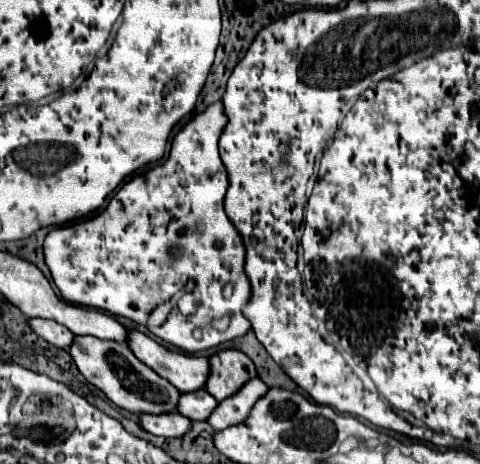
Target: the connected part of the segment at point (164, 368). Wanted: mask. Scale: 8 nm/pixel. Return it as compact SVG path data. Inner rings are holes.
M129 330L129 348L141 362L147 362L149 368L169 380L181 394L205 388L211 372L207 358L171 352L137 330Z

